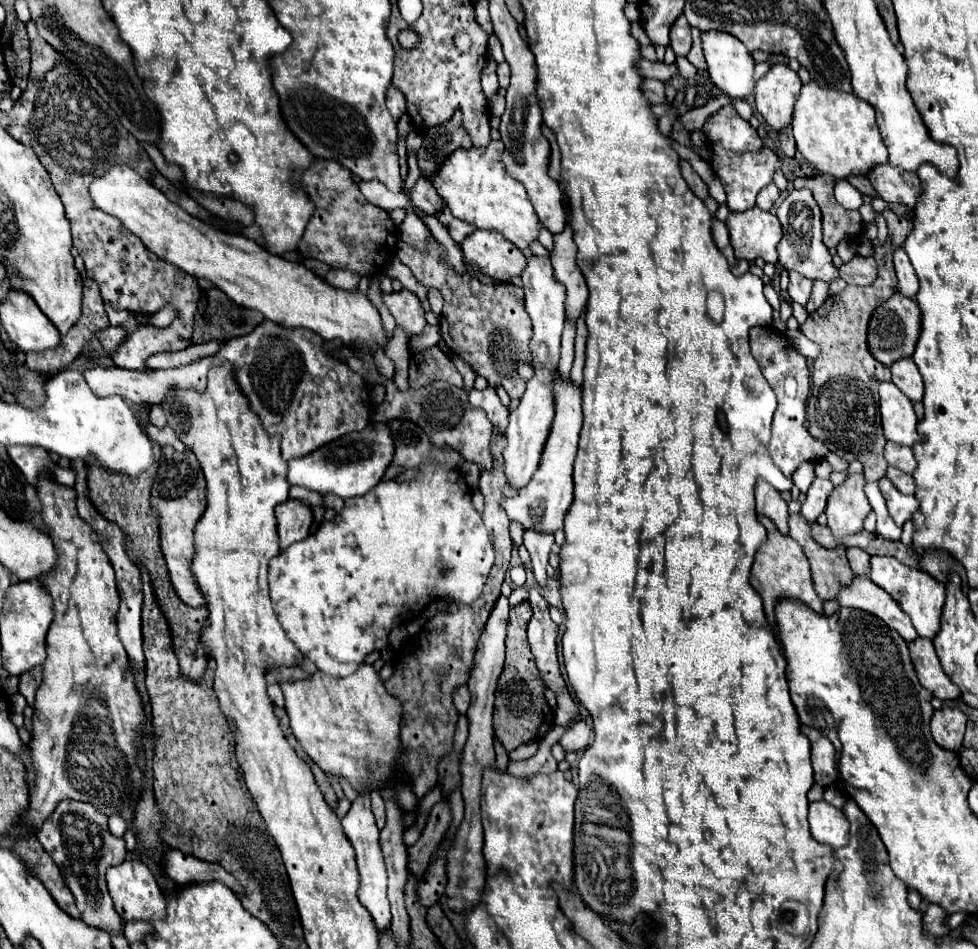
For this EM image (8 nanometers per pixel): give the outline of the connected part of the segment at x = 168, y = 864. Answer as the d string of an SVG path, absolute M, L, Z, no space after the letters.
M169 850L165 854L165 872L179 886L221 880L233 892L237 892L237 894L241 892L243 894L243 886L231 874L227 874L225 868L221 868L219 864L211 864L211 862L203 862L203 860L185 856L179 850Z

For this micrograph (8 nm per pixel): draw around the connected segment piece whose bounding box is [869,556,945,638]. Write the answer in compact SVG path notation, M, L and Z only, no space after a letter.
M871 556L869 578L899 604L899 608L911 618L919 636L931 638L939 632L941 612L943 612L943 602L945 602L945 586L941 582L937 582L923 570L915 570L901 564L897 558L891 558L891 556Z

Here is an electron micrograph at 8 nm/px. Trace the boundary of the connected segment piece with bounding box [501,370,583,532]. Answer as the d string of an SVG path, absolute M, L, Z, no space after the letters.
M561 372L553 374L553 408L555 418L541 454L541 462L537 472L531 476L529 484L519 490L517 496L501 500L501 508L507 512L509 520L517 520L523 528L531 528L537 532L555 532L563 528L565 512L573 500L573 460L577 452L577 440L581 430L581 386L575 386L571 378L561 378Z

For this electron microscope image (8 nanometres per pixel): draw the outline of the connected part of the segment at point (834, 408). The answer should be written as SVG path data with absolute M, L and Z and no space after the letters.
M885 210L883 216L889 226L889 238L887 244L873 254L879 270L877 280L871 286L847 286L843 292L829 296L823 306L811 312L807 322L801 326L801 332L811 342L821 346L821 356L813 362L811 370L813 386L807 400L809 432L823 440L829 450L843 460L859 460L865 466L867 480L881 480L887 470L887 462L883 458L883 446L887 440L881 428L877 386L883 380L891 380L891 370L881 364L869 350L867 326L875 308L895 294L897 276L893 270L893 252L903 246L905 238L913 230L911 220L897 216L891 210Z

